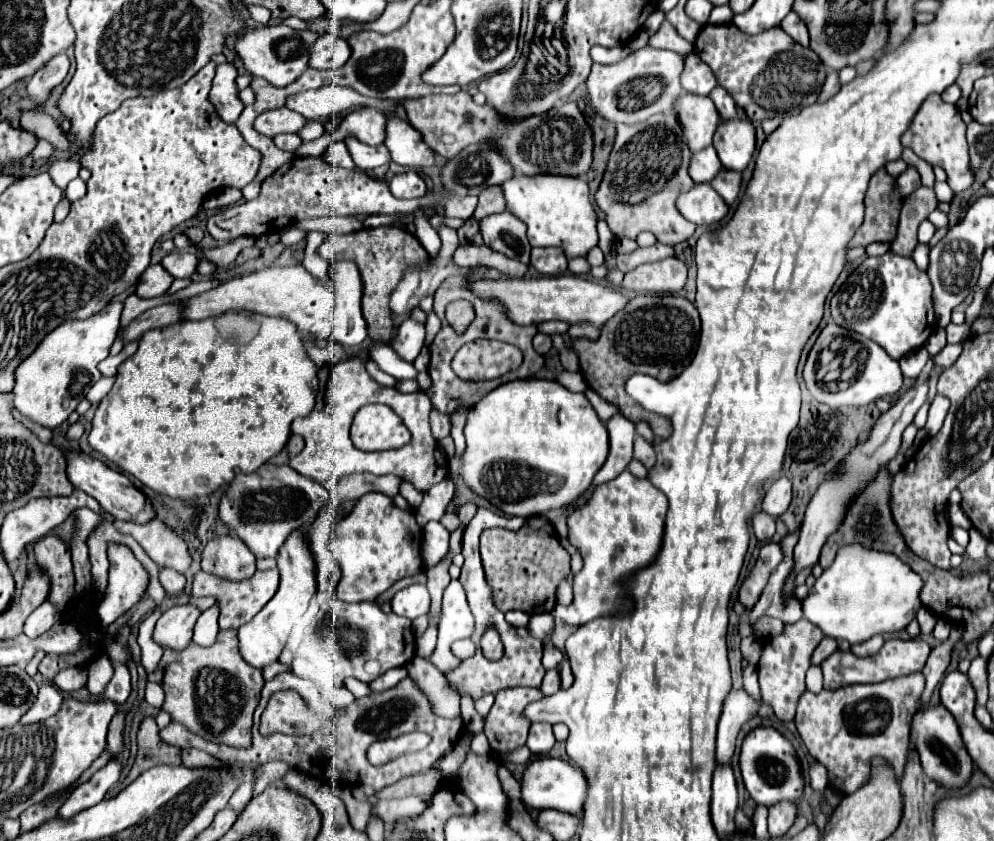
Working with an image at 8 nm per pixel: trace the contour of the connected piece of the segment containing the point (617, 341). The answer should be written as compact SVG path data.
M638 294L604 324L598 340L574 340L572 348L580 356L580 370L588 386L598 392L606 402L616 404L628 420L650 422L654 436L664 440L672 434L672 422L666 416L648 412L640 404L636 404L626 394L624 384L636 372L654 376L660 382L670 382L692 362L698 340L700 318L690 300L682 296Z

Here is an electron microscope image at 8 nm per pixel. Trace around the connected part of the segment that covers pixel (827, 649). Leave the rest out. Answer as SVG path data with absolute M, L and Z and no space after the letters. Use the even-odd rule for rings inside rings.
M824 638L820 642L820 646L816 648L814 656L812 656L812 664L822 664L830 654L834 654L838 650L838 642L832 640L832 638Z

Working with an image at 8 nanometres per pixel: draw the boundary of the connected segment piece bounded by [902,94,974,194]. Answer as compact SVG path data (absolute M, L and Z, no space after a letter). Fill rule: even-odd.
M930 94L918 108L910 122L910 128L902 134L902 144L912 148L916 156L926 160L930 166L942 166L948 174L950 188L960 194L974 184L974 172L970 166L968 144L966 144L966 124L954 104L944 104L940 94Z

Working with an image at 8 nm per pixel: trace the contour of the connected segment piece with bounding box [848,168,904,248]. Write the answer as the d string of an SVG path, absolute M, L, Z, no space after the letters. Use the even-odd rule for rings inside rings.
M880 168L868 186L866 192L866 218L858 228L848 248L868 246L872 242L892 242L896 236L898 214L902 208L904 196L898 190L896 178Z

